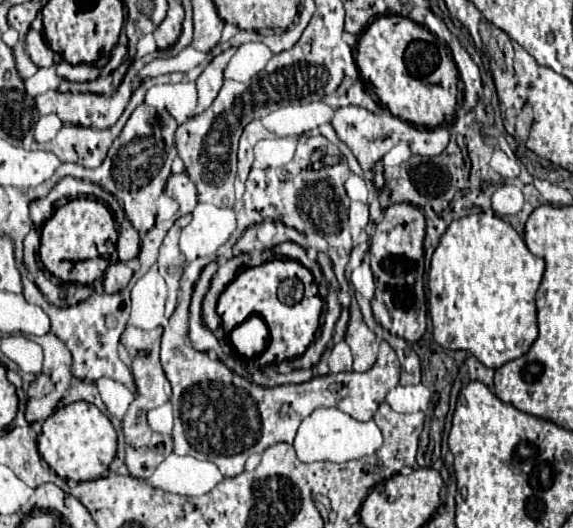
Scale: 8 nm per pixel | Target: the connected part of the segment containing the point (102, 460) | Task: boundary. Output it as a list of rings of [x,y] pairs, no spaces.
[[[72,402],[56,408],[42,424],[38,452],[48,466],[64,480],[86,482],[104,476],[116,456],[116,430],[112,422],[90,402]]]

